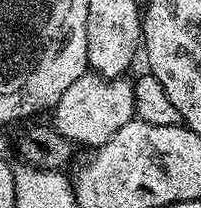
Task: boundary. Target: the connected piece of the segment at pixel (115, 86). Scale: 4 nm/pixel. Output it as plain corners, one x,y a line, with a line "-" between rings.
88,72
74,81
64,96
54,105
52,125
70,142
79,147
97,148
107,142
124,124
135,121
134,83
129,77
101,78
99,74

